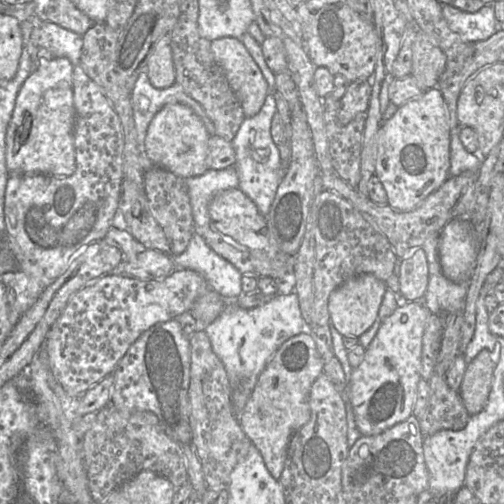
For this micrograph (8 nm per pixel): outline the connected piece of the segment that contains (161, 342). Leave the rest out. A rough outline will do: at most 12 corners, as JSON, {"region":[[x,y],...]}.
{"region":[[177,319],[117,363],[110,403],[191,442],[190,343]]}

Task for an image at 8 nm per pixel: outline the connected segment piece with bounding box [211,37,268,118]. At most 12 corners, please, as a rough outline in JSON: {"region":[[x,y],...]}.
{"region":[[240,39],[211,51],[241,102],[255,116],[268,84]]}

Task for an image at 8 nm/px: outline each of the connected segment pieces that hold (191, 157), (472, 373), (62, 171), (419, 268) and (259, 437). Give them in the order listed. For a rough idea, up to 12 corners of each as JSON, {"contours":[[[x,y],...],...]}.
{"contours":[[[166,104],[144,147],[181,178],[208,170],[209,133],[194,111]],[[488,350],[468,364],[459,392],[470,416],[487,405],[495,367]],[[41,62],[6,132],[9,174],[75,172],[73,68]],[[424,249],[402,259],[399,295],[422,301],[429,267]],[[311,332],[268,361],[239,417],[276,480],[324,361]]]}

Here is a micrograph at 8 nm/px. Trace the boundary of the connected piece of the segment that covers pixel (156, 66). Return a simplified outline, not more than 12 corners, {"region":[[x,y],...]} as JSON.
{"region":[[170,33],[157,41],[147,74],[157,89],[175,83]]}

